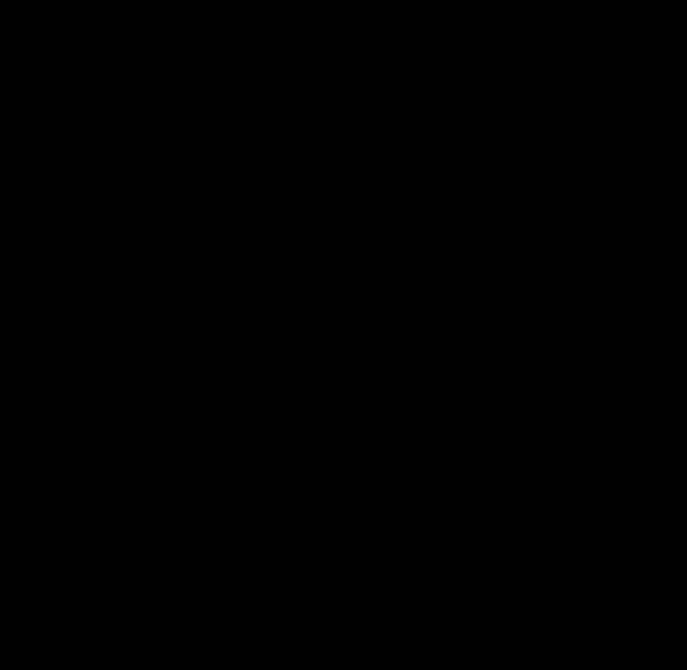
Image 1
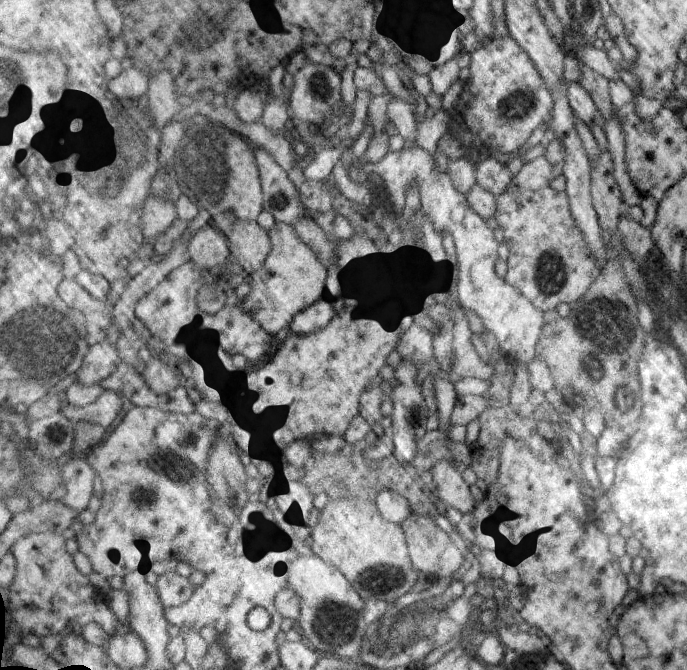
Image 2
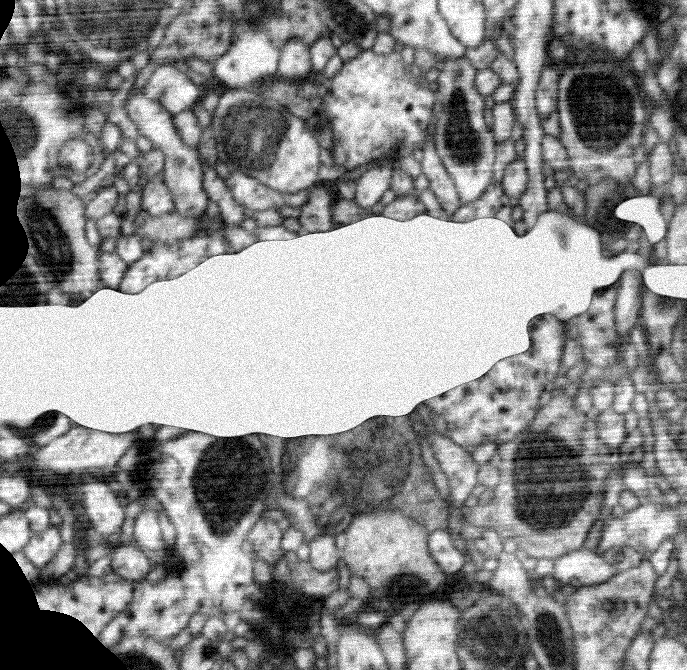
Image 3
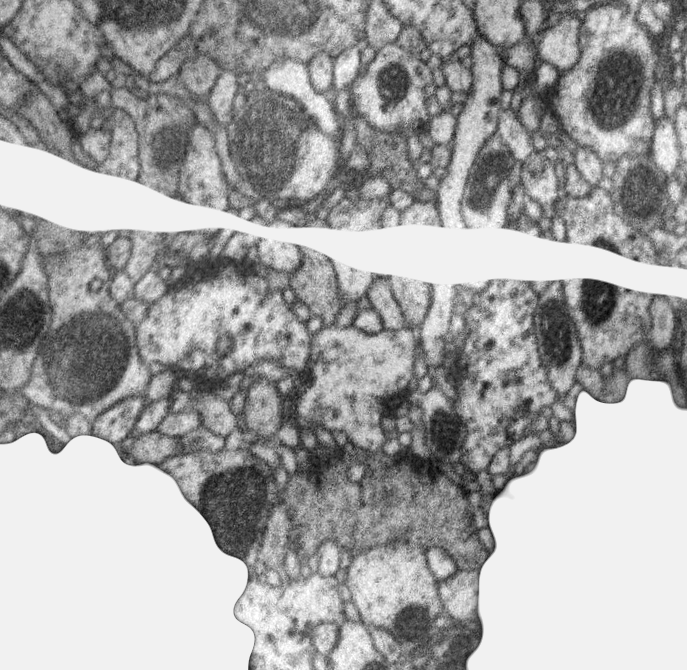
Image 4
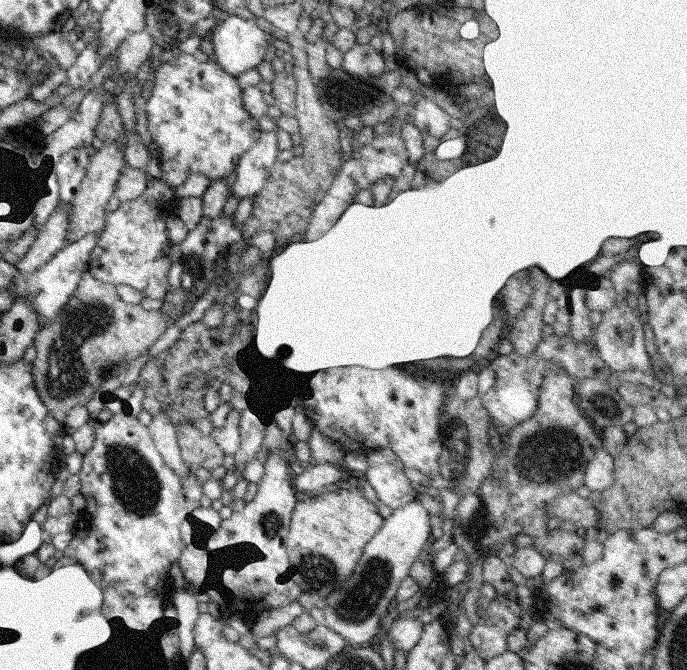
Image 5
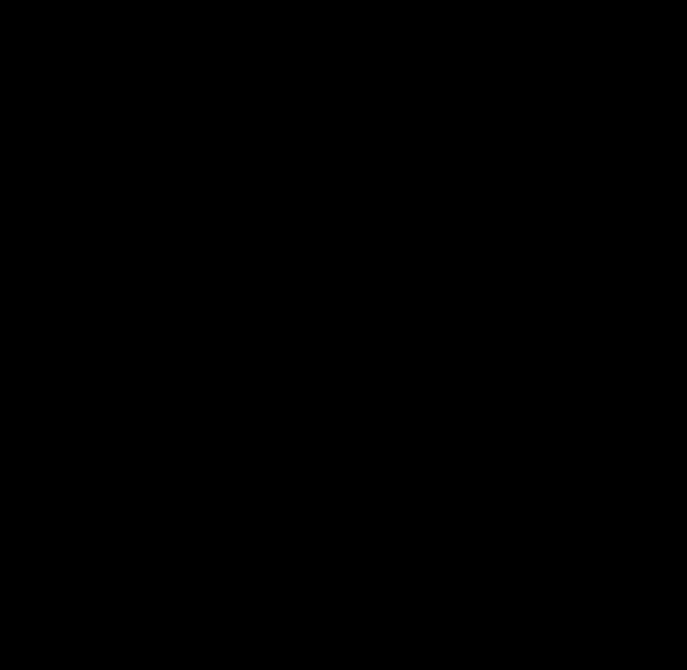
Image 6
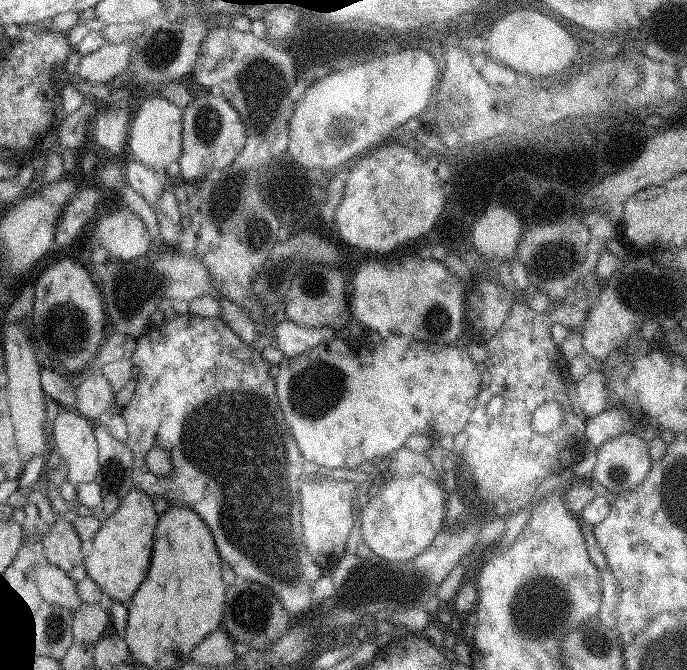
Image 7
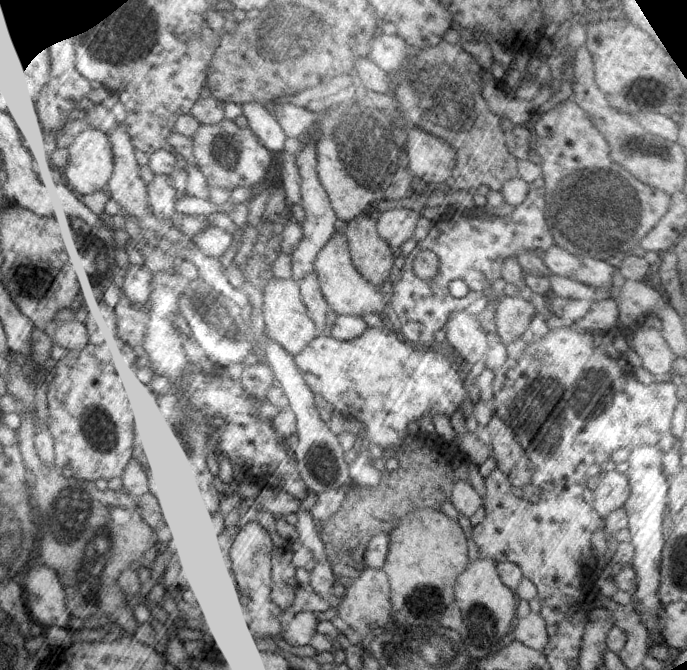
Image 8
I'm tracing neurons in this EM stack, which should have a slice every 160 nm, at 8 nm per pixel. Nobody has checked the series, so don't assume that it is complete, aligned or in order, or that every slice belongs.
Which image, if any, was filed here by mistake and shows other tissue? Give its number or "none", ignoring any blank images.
7

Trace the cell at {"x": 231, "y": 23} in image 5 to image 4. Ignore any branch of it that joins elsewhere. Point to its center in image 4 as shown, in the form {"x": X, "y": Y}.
{"x": 499, "y": 15}

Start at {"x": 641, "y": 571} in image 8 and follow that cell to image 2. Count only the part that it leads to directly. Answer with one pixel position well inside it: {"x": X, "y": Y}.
{"x": 147, "y": 619}

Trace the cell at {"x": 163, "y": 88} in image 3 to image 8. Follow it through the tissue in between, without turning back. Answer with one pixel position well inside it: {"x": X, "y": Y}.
{"x": 390, "y": 54}

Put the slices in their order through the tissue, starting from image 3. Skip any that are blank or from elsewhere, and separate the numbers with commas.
3, 4, 8, 2, 5

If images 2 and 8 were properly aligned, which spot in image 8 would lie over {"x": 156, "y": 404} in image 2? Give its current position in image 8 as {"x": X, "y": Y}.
{"x": 529, "y": 325}

